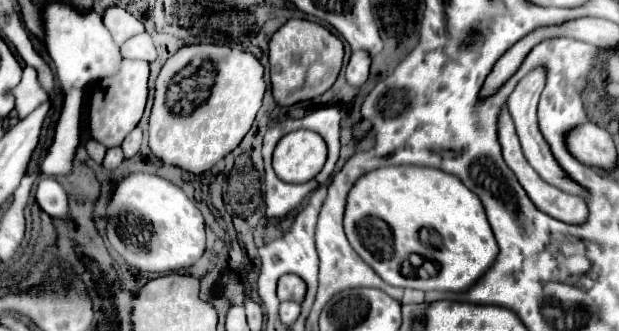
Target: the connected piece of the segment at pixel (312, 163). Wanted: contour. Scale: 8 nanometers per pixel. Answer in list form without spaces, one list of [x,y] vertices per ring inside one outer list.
[[[292,131],[284,135],[274,149],[274,171],[286,183],[304,183],[314,179],[324,163],[326,143],[314,131]]]

